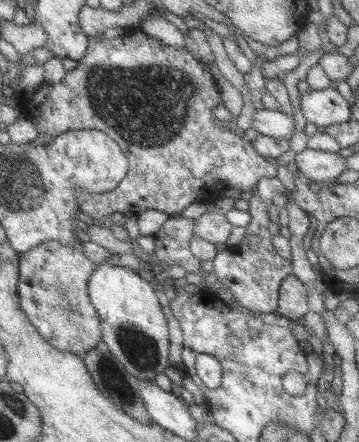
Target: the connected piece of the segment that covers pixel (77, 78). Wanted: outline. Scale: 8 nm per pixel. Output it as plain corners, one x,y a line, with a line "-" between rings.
139,30
131,36
123,34
112,39
89,37
88,48
77,62
74,69
66,71
62,81
57,84
45,82
38,89
28,92
27,100
20,99
18,102
21,114
34,122
38,135
50,137
50,142
69,131
90,129
110,136
125,154
128,171
114,190
102,194
78,193
81,211
97,222
101,223
116,212
137,216
145,210
157,210
171,216
181,213
192,203
211,202
208,190
212,194
216,192
214,182
218,186
225,182
243,192
252,190
262,178
277,176
276,164
259,156
251,142
245,142
226,128
226,124
214,118
212,110
221,104
216,81
210,68
202,60
194,58
185,47
167,47

